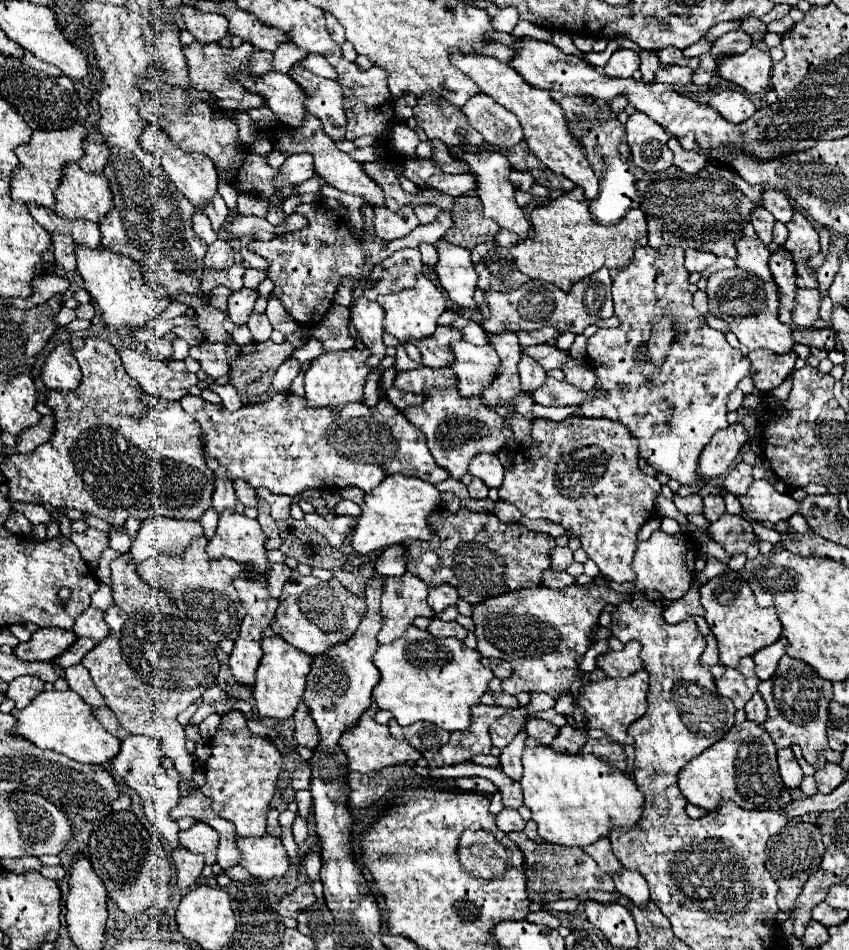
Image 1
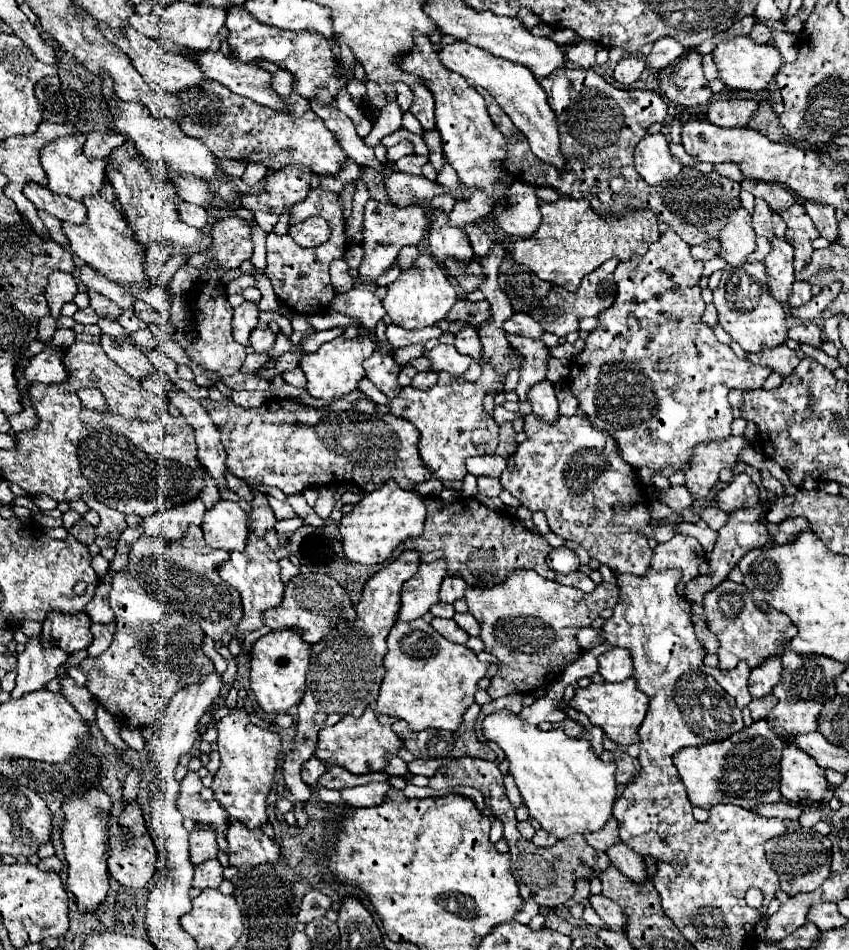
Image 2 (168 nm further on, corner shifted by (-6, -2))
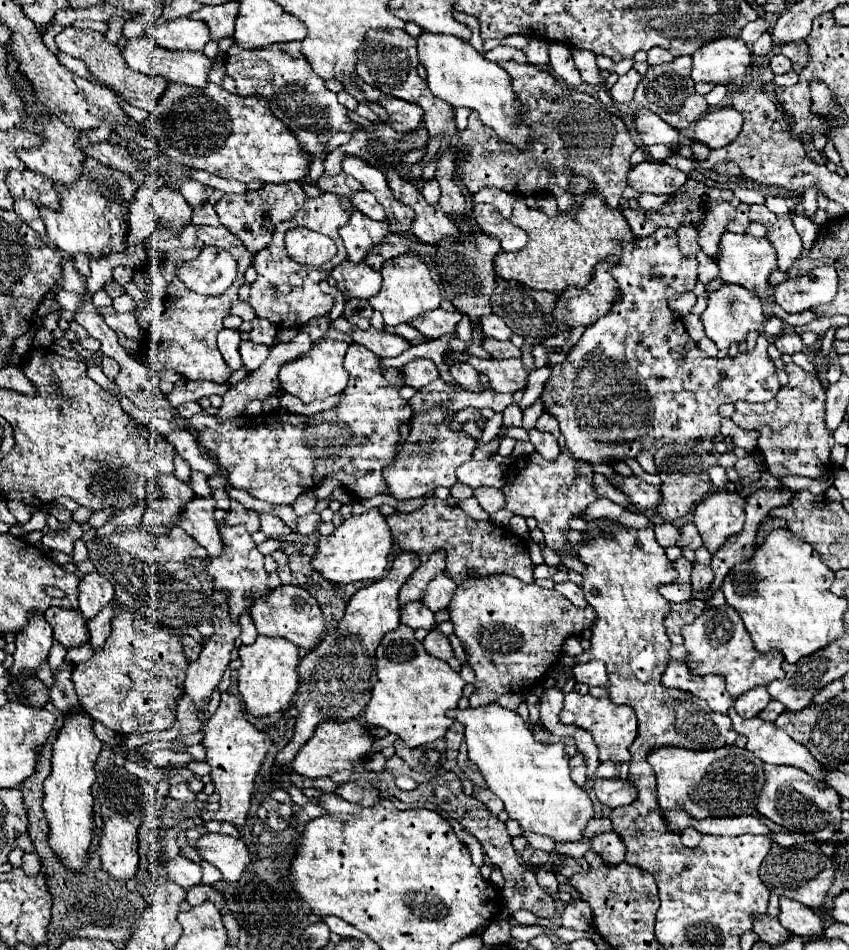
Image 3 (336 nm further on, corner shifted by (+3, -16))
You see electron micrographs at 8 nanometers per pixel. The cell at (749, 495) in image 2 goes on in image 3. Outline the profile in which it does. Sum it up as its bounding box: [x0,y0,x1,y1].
[694,492,744,554]

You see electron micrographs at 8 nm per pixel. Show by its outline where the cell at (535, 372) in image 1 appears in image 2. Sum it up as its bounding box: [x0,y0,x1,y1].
[527,380,559,422]

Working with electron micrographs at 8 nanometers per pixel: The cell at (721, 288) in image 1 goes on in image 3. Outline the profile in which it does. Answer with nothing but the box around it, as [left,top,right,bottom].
[700,284,762,350]

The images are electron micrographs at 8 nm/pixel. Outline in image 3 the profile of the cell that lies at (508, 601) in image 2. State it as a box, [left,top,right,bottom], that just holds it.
[448,574,596,706]

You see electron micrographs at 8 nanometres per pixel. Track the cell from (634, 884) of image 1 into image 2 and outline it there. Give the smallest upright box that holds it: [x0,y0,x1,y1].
[607,844,649,886]

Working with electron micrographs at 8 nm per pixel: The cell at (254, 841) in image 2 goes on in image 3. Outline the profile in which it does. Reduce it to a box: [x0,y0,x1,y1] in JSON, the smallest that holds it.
[188,834,250,882]

